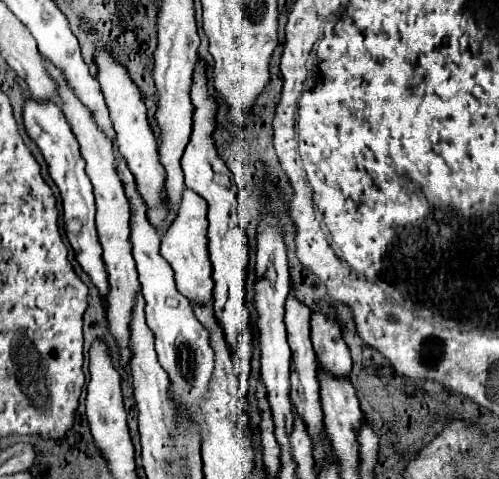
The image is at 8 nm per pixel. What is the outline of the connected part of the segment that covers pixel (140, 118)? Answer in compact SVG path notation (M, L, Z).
M100 49L100 53L96 53L96 63L98 67L98 83L102 87L106 105L110 109L110 117L116 129L116 143L118 143L118 151L124 157L124 161L128 163L128 169L134 173L136 177L136 185L140 195L144 197L144 201L148 203L148 219L156 229L164 229L174 221L176 213L168 213L164 203L162 203L162 185L164 185L164 169L158 161L158 143L156 137L150 129L148 117L146 117L146 105L140 97L138 87L130 81L126 69L118 63L112 61L108 49Z

